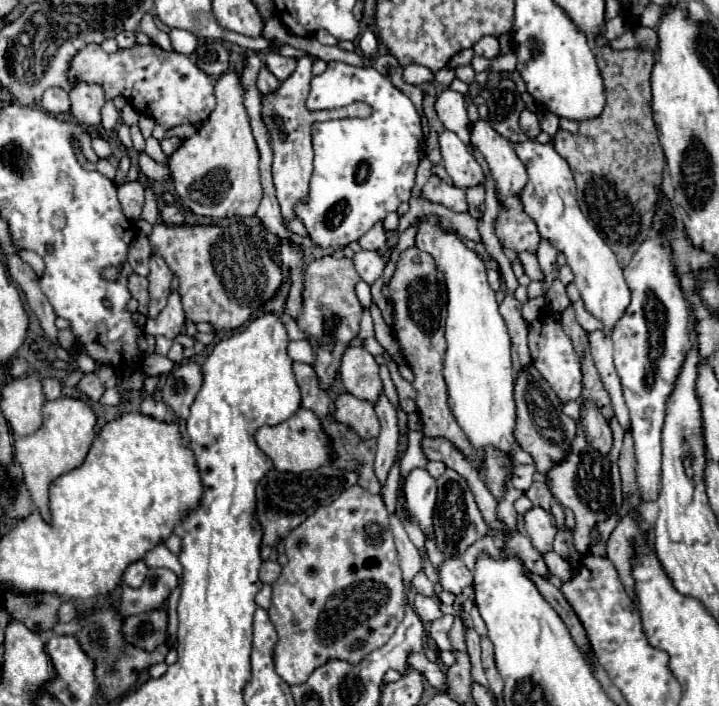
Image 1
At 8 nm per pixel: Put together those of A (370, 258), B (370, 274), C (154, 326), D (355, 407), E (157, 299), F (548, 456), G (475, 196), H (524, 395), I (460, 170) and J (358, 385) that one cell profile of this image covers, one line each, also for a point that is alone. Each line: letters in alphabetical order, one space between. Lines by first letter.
A B
C
D
E
F H
G
I
J

